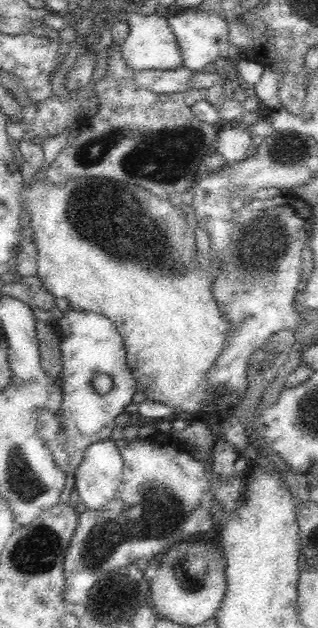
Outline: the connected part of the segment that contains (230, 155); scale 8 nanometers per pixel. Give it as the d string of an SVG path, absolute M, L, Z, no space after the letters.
M233 123L220 131L217 137L218 151L229 164L238 163L248 158L248 148L252 146L251 133L239 124Z

